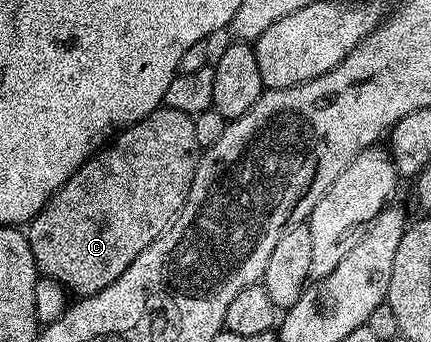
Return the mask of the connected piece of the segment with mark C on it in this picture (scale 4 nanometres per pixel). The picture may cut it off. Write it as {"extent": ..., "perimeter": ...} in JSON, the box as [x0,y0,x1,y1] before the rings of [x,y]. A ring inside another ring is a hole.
{"extent":[25,106,201,298],"perimeter":[[[160,106],[153,109],[143,120],[137,121],[137,123],[131,125],[129,128],[122,129],[110,143],[100,147],[98,151],[88,156],[87,161],[51,195],[51,199],[48,200],[47,205],[26,225],[25,235],[29,246],[33,250],[33,258],[35,259],[35,264],[39,267],[40,273],[44,277],[59,281],[67,289],[68,293],[74,294],[79,298],[93,296],[96,292],[102,290],[106,284],[111,284],[117,278],[121,278],[121,274],[130,266],[133,258],[137,258],[137,254],[141,254],[141,250],[145,250],[145,246],[153,243],[167,229],[168,224],[172,223],[175,217],[179,215],[179,211],[183,208],[183,203],[186,202],[187,195],[191,189],[193,174],[195,173],[195,167],[199,164],[200,155],[201,147],[197,142],[194,119],[181,110],[173,110],[166,106]]]}

